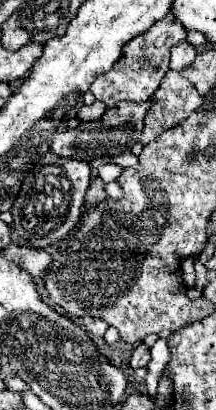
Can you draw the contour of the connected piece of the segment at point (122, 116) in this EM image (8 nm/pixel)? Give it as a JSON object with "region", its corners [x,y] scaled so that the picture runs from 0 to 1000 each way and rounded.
{"region":[[[708,244],[671,249],[579,249],[523,263],[495,263],[486,278],[449,293],[421,298],[375,298],[356,312],[310,312],[301,322],[273,322],[255,341],[236,346],[236,366],[264,371],[273,380],[366,380],[384,390],[468,390],[468,385],[523,385],[551,380],[579,366],[606,366],[616,351],[644,346],[653,322],[662,322],[662,293],[671,278],[699,268]]]}

